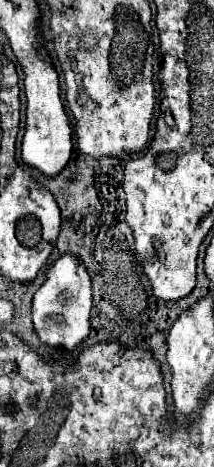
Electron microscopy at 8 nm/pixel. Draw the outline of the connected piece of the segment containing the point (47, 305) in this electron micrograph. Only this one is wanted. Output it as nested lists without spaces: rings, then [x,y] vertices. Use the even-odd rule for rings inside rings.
[[[64,254],[48,268],[46,282],[38,288],[38,292],[32,298],[32,322],[38,340],[48,348],[74,350],[90,336],[90,308],[90,276],[78,258]]]

